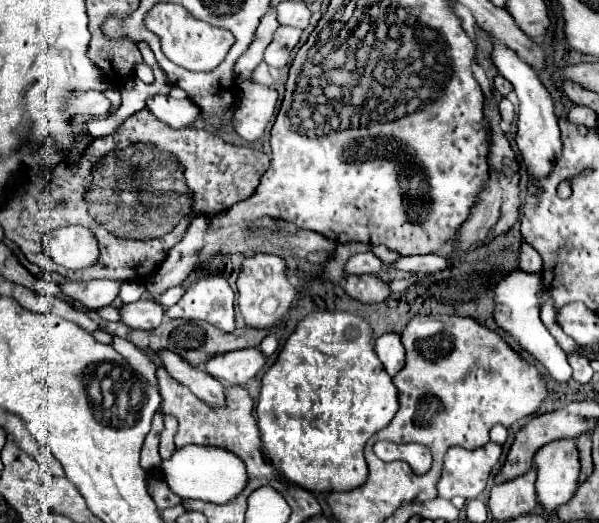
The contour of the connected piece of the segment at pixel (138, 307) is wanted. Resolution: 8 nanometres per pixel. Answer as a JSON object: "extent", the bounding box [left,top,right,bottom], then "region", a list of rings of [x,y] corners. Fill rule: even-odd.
{"extent":[120,300,164,330],"region":[[[138,300],[120,306],[120,322],[130,328],[152,330],[158,324],[162,324],[162,320],[164,320],[164,308],[154,300]]]}

